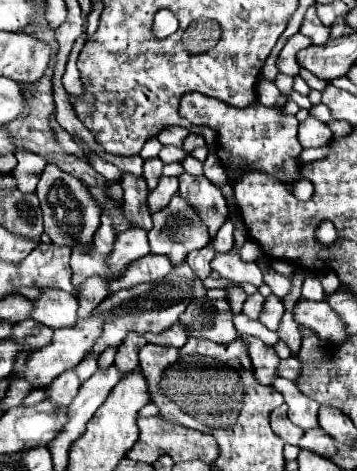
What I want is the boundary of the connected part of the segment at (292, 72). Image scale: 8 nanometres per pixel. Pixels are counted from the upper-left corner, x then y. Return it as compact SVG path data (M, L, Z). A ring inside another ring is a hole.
M301 32L295 34L295 38L291 38L291 40L285 44L285 48L281 50L281 56L279 56L279 62L277 62L279 72L295 78L295 76L299 74L299 64L297 64L297 58L295 58L295 56L297 56L297 52L299 52L301 48L307 48L307 46L311 46L311 40L309 40L307 36L303 36Z

